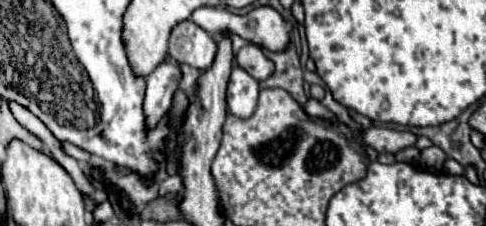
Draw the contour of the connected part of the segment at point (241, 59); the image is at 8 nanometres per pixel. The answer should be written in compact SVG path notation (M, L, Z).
M246 44L238 56L236 56L236 64L240 68L244 68L252 78L256 78L258 82L266 80L272 72L274 72L274 62L268 60L262 52L260 46L256 44Z

